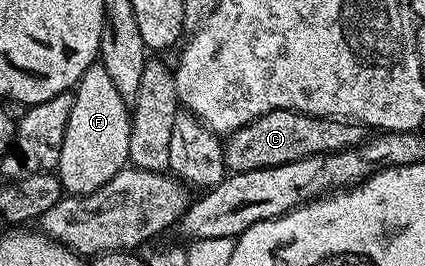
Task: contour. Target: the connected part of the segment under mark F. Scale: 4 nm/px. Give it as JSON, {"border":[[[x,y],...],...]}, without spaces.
{"border":[[[95,62],[81,76],[73,92],[71,118],[67,118],[67,134],[63,134],[63,146],[59,150],[59,162],[55,175],[61,181],[61,187],[68,195],[86,196],[102,188],[115,174],[129,164],[129,147],[131,146],[131,108],[124,98],[115,90],[115,82],[111,82],[111,74],[99,62]]]}

